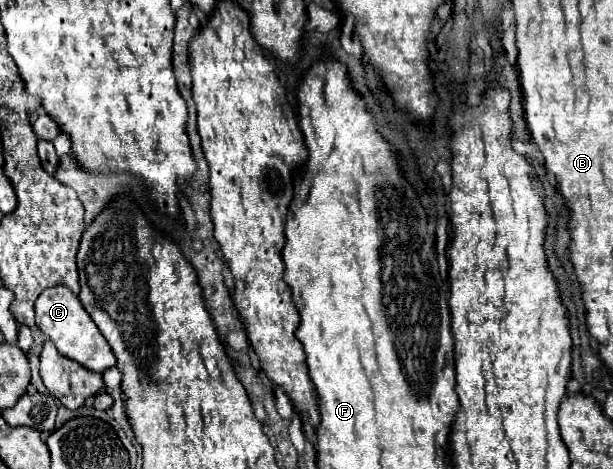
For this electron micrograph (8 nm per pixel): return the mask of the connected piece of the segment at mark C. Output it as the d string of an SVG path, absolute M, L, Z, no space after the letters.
M54 286L44 290L36 300L36 326L46 334L46 338L58 348L60 354L64 354L70 360L76 360L84 368L92 372L104 372L112 366L116 366L116 356L110 348L110 344L104 340L96 324L92 324L92 318L80 304L78 296L72 294L66 286Z

